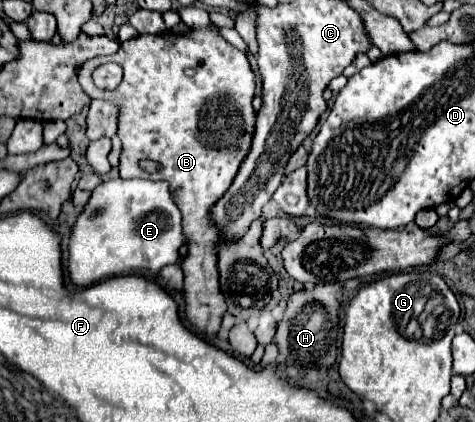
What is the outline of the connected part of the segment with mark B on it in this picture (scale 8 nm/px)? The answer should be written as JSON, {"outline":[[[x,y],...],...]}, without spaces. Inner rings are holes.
{"outline":[[[211,28],[189,30],[187,34],[141,34],[121,42],[119,52],[113,56],[97,56],[87,60],[79,70],[79,84],[91,98],[113,102],[119,110],[117,136],[123,144],[119,162],[121,178],[147,178],[169,182],[169,192],[173,194],[173,200],[183,214],[183,234],[187,238],[187,258],[181,264],[185,274],[185,318],[195,330],[203,332],[209,338],[215,338],[221,328],[221,320],[227,306],[219,288],[217,274],[215,244],[219,240],[219,234],[209,222],[209,208],[213,206],[213,202],[217,202],[217,198],[221,198],[221,194],[225,194],[229,182],[233,182],[233,174],[237,174],[237,166],[241,164],[241,158],[245,158],[253,134],[255,110],[251,106],[251,100],[255,94],[255,76],[251,72],[245,52],[237,50]],[[105,60],[117,62],[123,68],[123,82],[115,90],[99,90],[91,80],[93,70]],[[145,158],[159,162],[161,170],[157,174],[145,174],[139,168],[139,160]]]}

